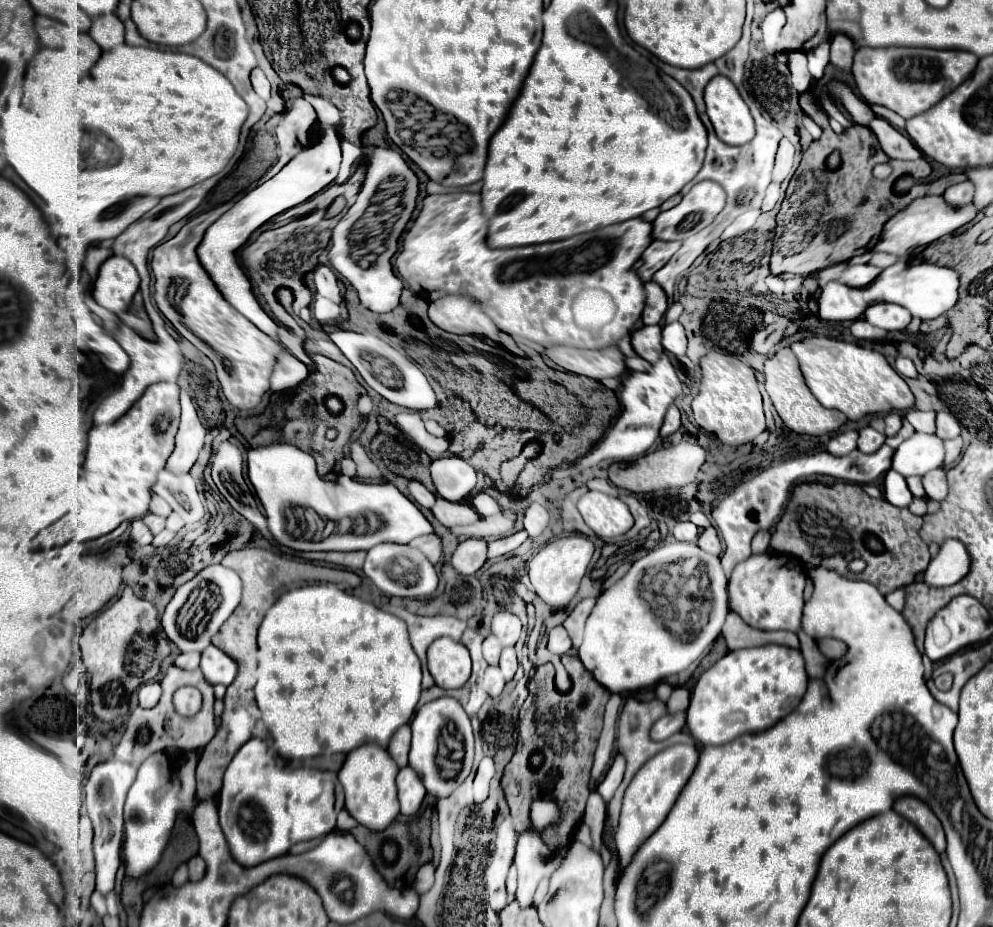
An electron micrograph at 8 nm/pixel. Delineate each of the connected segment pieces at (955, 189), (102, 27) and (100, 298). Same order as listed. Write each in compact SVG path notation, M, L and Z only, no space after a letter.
M965 180L965 182L961 182L961 184L949 186L943 196L945 196L945 202L947 202L949 206L953 206L953 208L965 208L967 204L971 204L973 192L975 192L973 182Z
M115 14L97 16L97 18L93 18L93 24L89 28L89 36L101 46L103 52L107 52L107 50L125 42L123 22Z
M125 256L107 258L93 286L93 298L103 308L121 314L129 308L133 294L139 288L139 274Z

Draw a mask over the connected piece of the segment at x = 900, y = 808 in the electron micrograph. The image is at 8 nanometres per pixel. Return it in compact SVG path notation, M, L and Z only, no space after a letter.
M903 796L895 802L893 810L897 814L901 814L903 818L907 818L909 822L913 822L919 832L935 846L935 850L941 854L945 852L945 834L943 834L943 826L937 820L937 816L931 812L931 808L921 802L915 796Z

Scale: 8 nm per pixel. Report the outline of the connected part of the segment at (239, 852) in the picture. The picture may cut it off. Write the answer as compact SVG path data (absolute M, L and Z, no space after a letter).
M251 738L241 746L235 754L231 766L225 770L223 786L219 792L219 824L229 844L231 856L237 864L245 868L259 866L267 860L283 856L293 844L311 840L323 834L329 834L335 828L335 786L337 774L329 770L315 770L315 768L277 768L275 764L267 764L265 760L265 740Z

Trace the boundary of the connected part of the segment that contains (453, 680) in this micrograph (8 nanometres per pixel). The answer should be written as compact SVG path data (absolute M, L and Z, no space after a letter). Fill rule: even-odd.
M437 638L429 650L429 672L443 690L461 688L471 676L469 650L451 638Z

